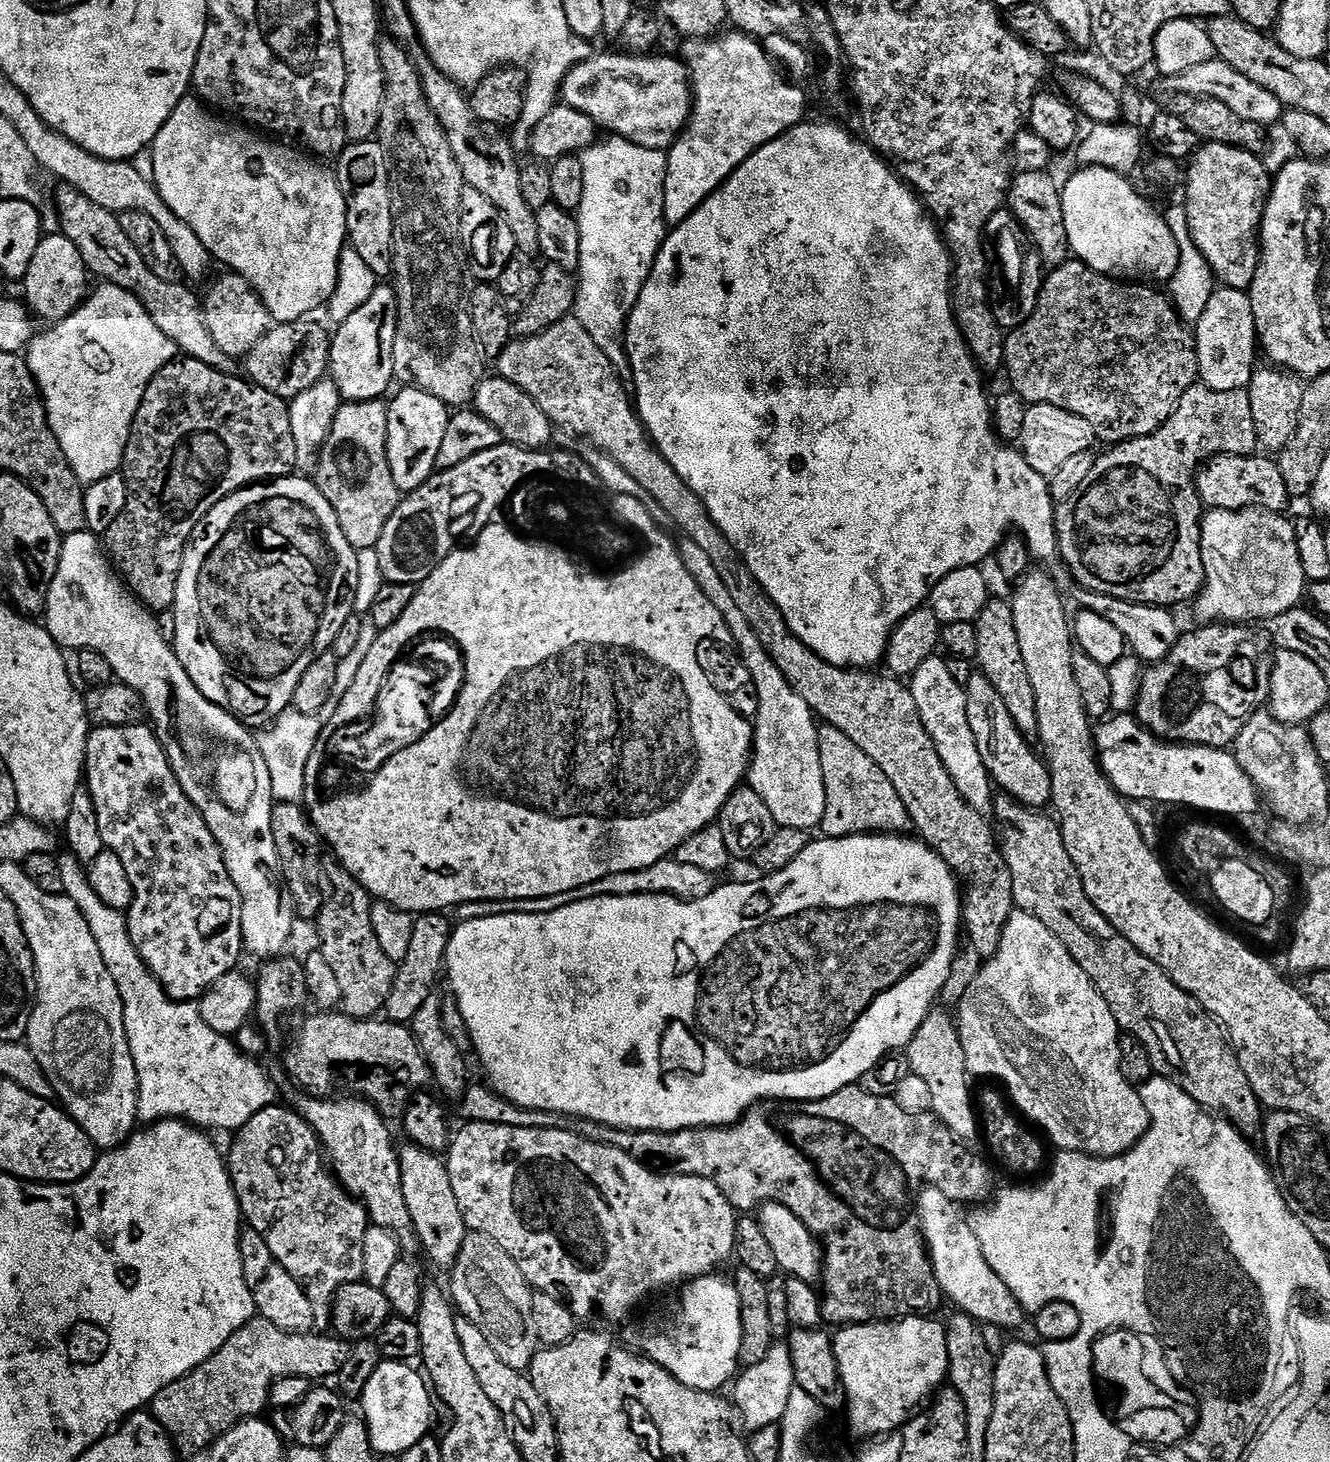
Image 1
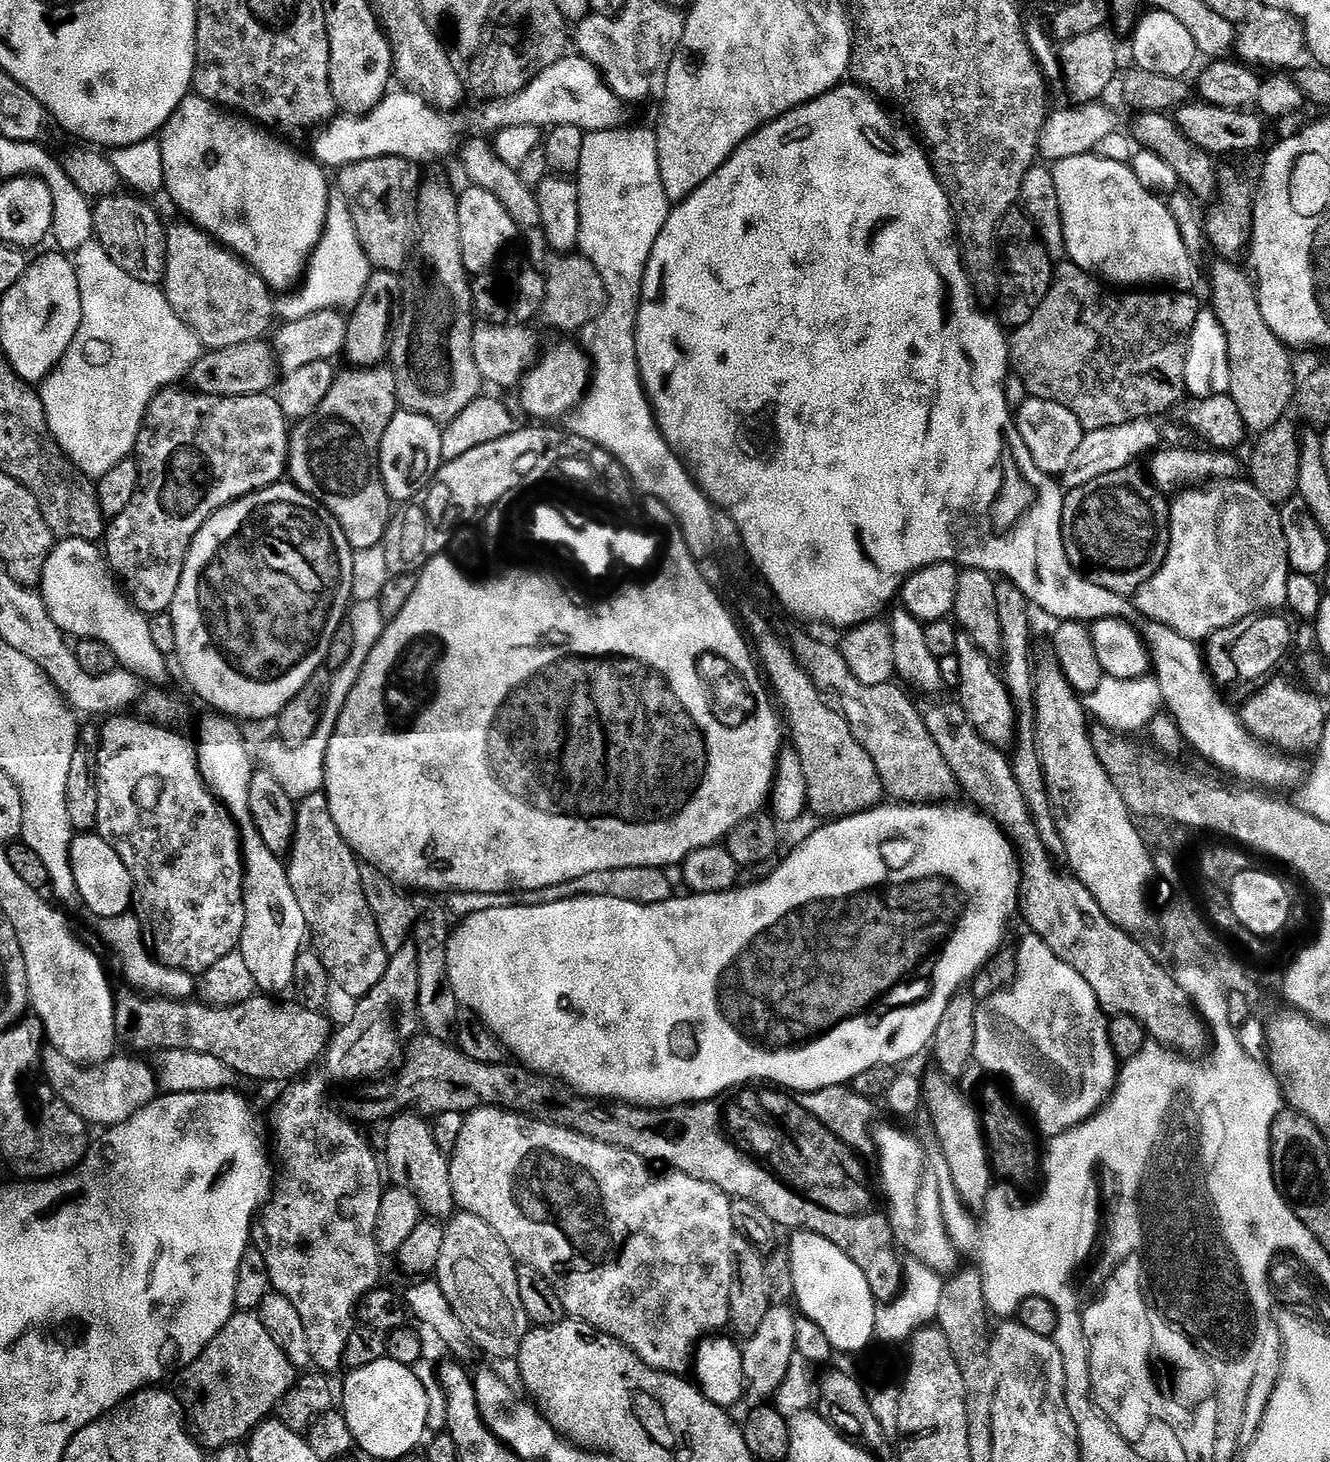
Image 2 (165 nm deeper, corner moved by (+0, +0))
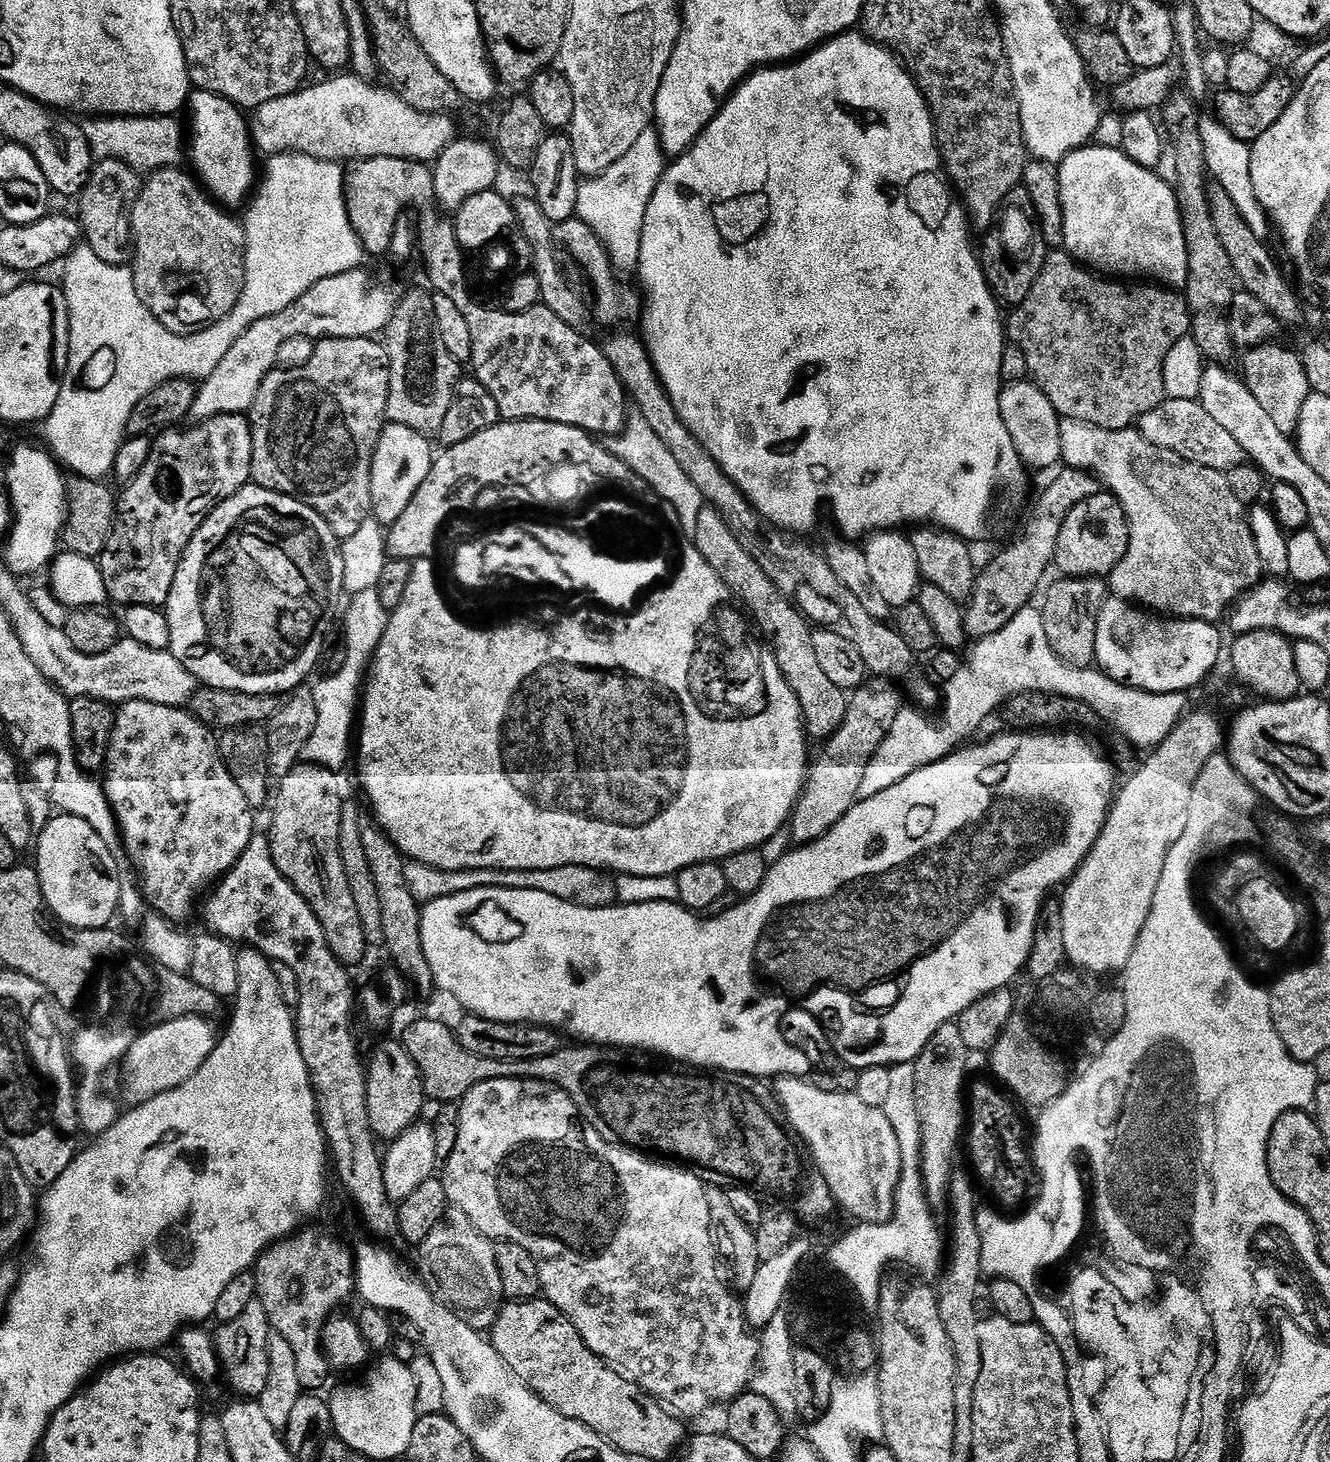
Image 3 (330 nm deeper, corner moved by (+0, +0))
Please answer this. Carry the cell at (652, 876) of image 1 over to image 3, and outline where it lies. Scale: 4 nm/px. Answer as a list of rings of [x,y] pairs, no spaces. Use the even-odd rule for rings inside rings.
[[[416,866],[406,876],[413,896],[417,901],[427,902],[446,898],[452,894],[462,894],[466,890],[478,890],[479,888],[513,888],[514,890],[542,890],[544,894],[554,894],[556,898],[568,900],[578,906],[587,908],[610,908],[617,903],[616,884],[611,875],[605,874],[598,868],[583,868],[582,866],[558,866],[554,870],[502,870],[501,868],[483,868],[482,870],[454,870],[447,872],[444,868],[430,868],[427,866]]]

